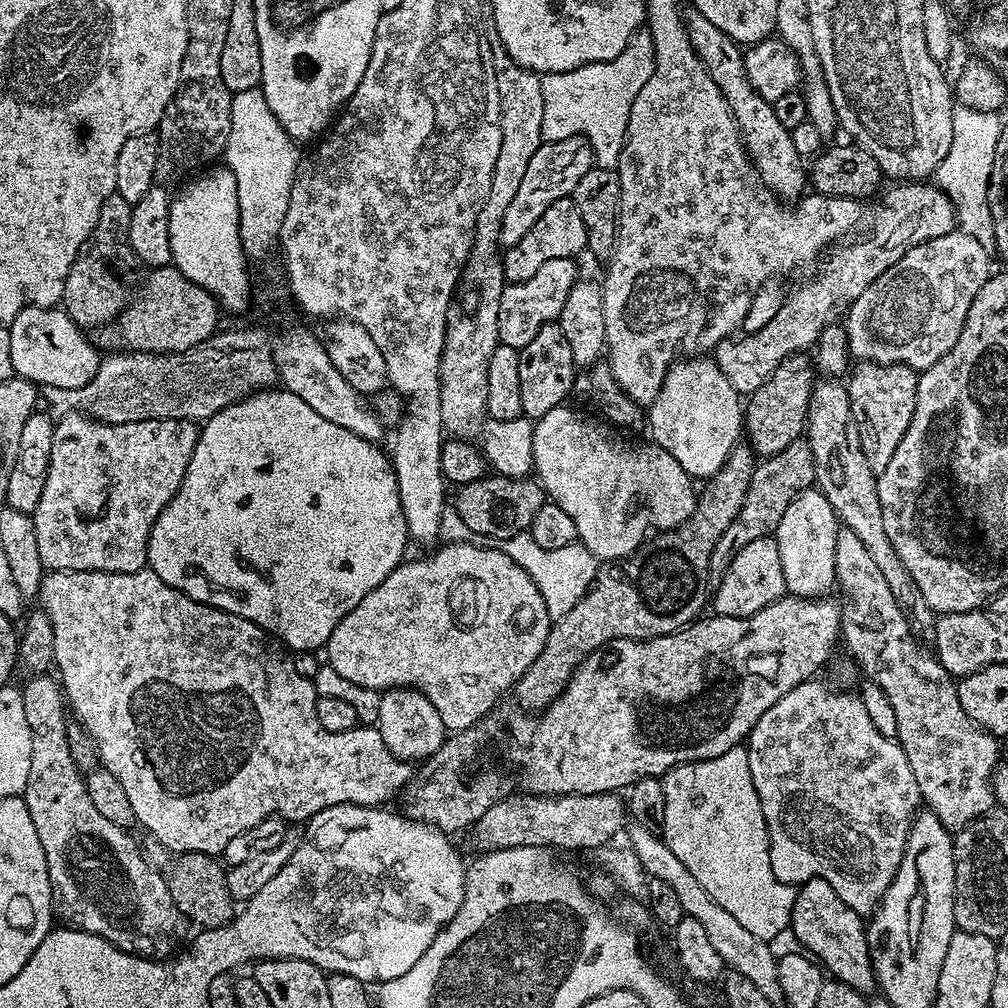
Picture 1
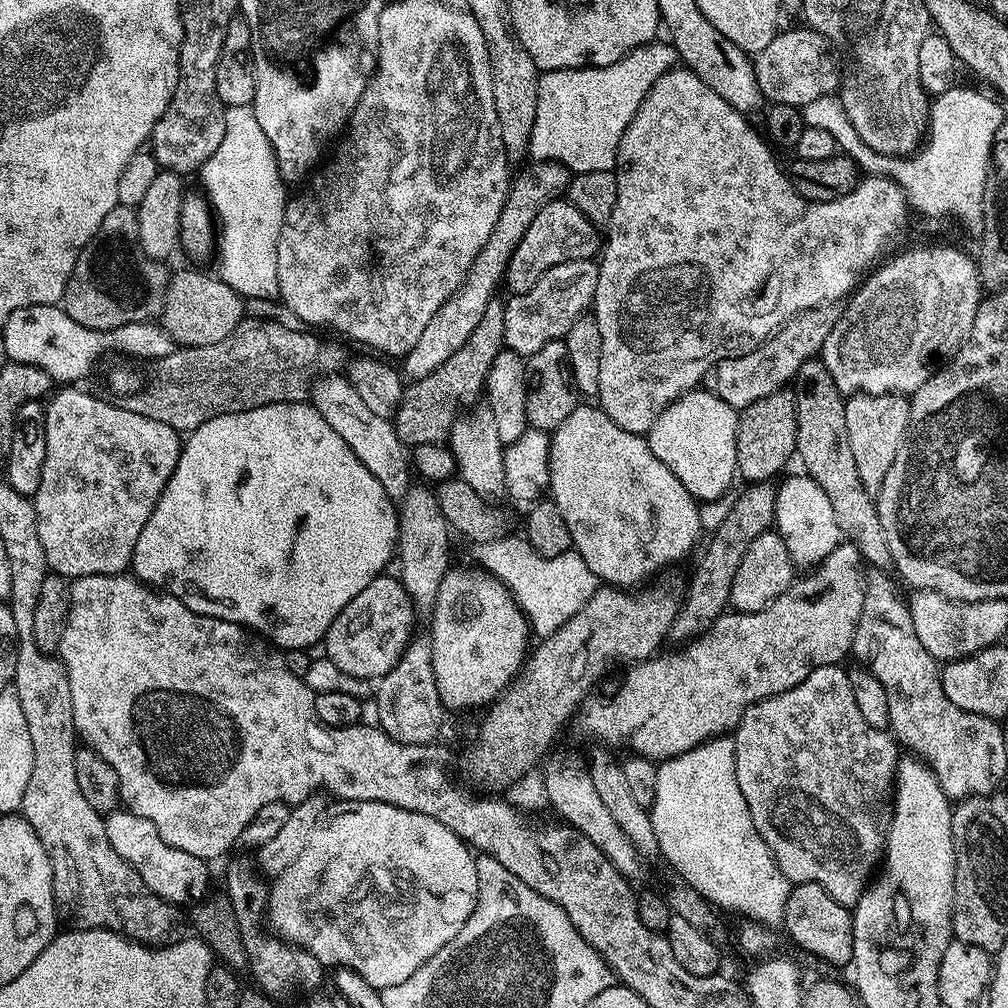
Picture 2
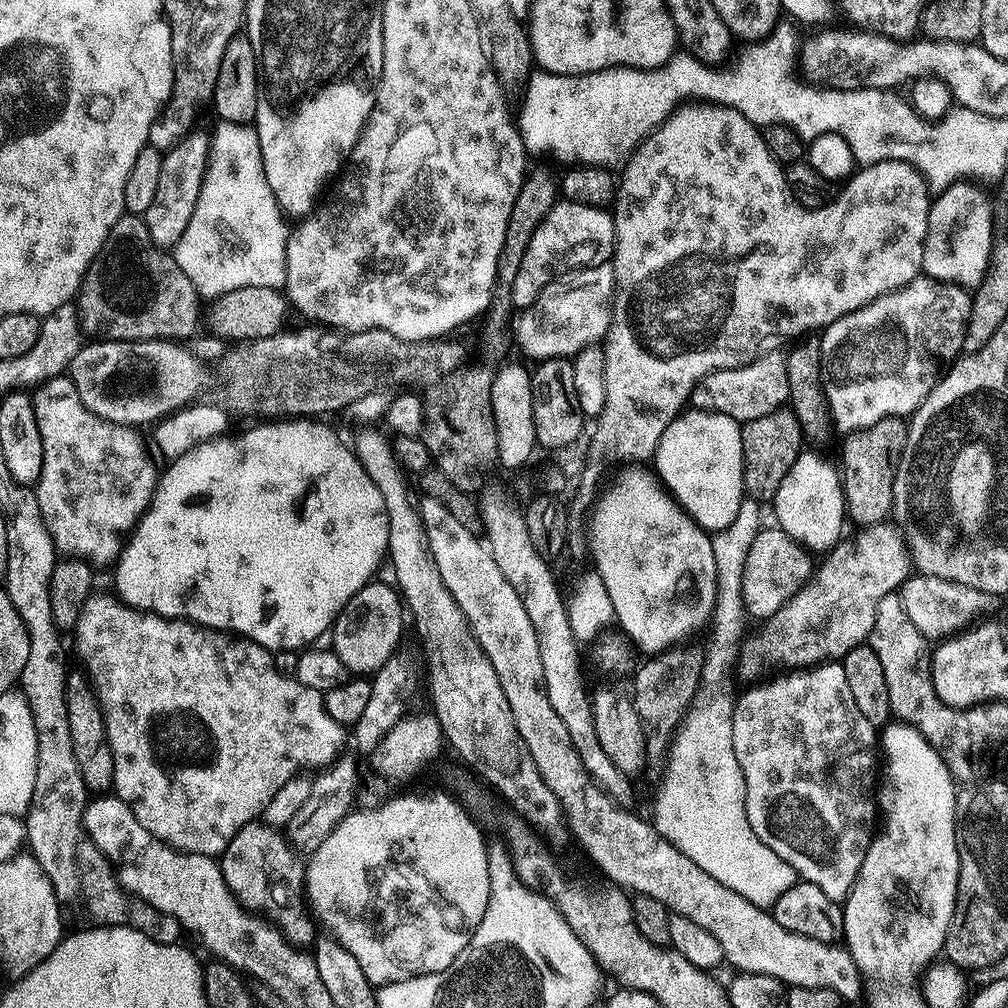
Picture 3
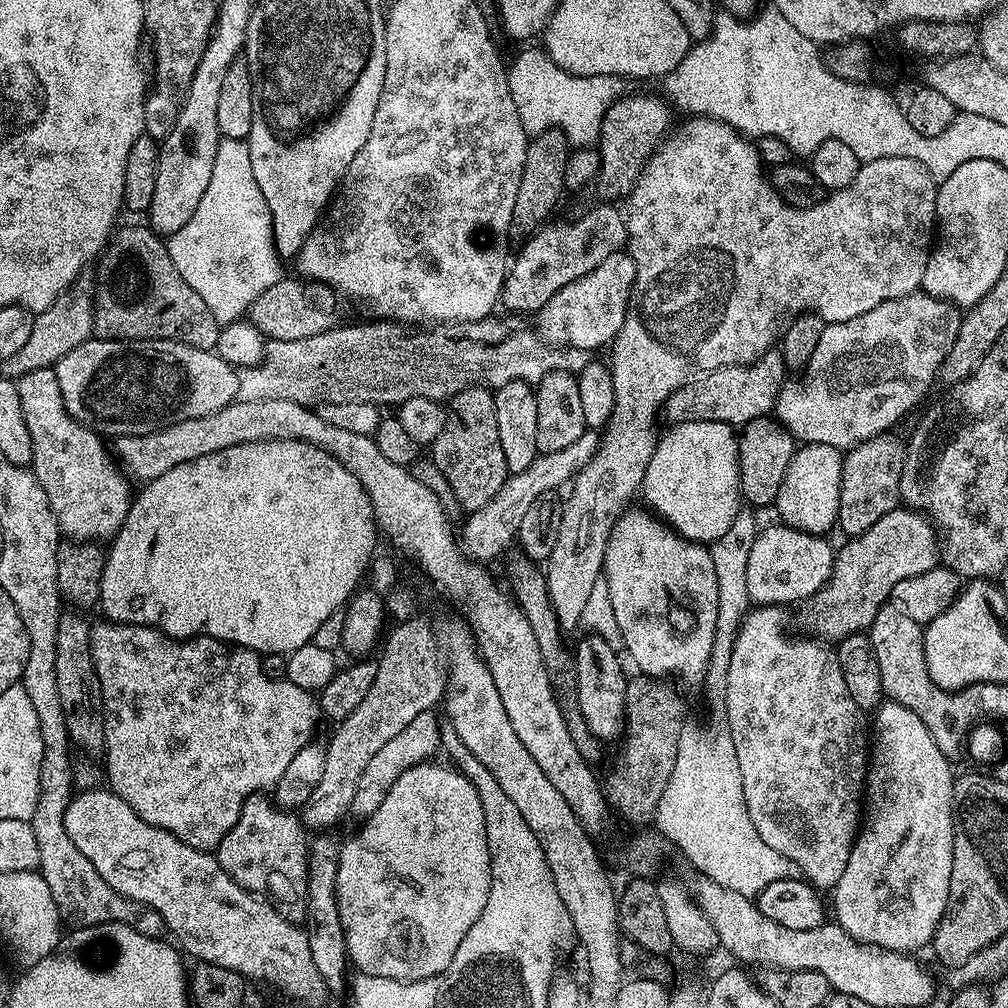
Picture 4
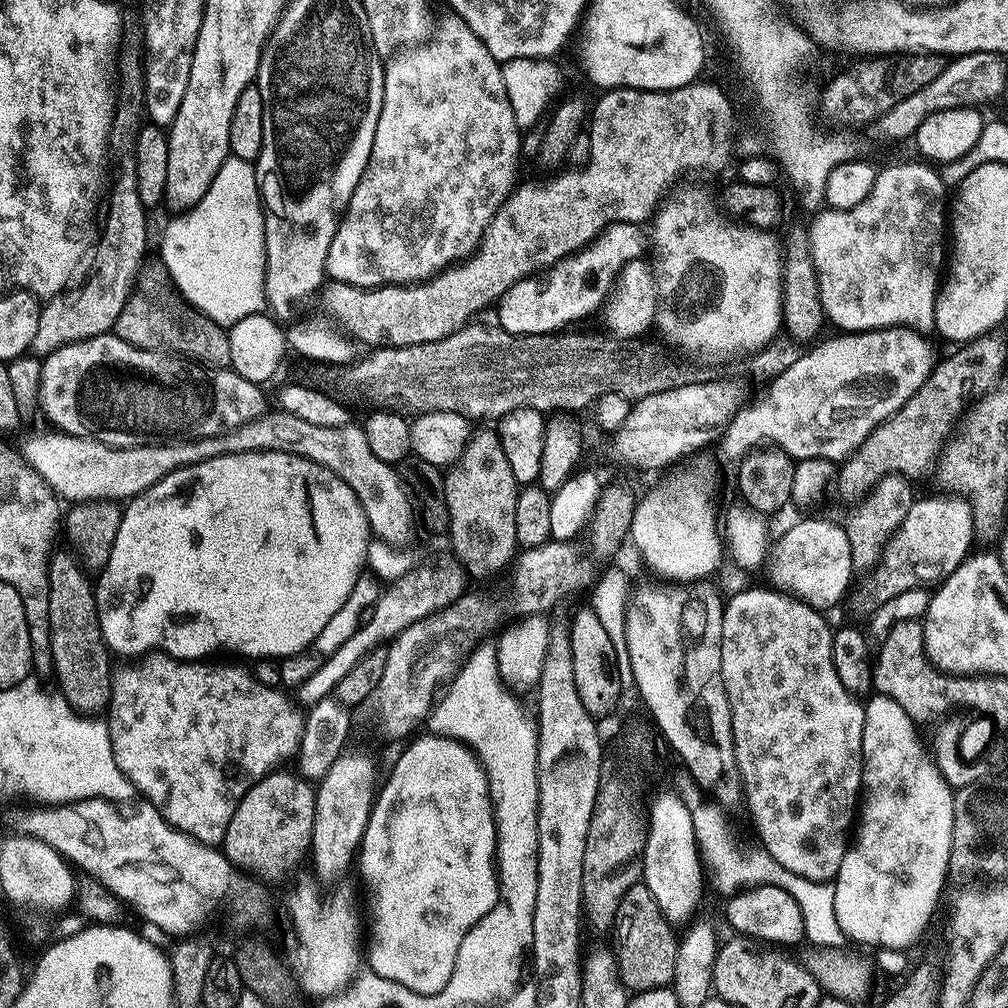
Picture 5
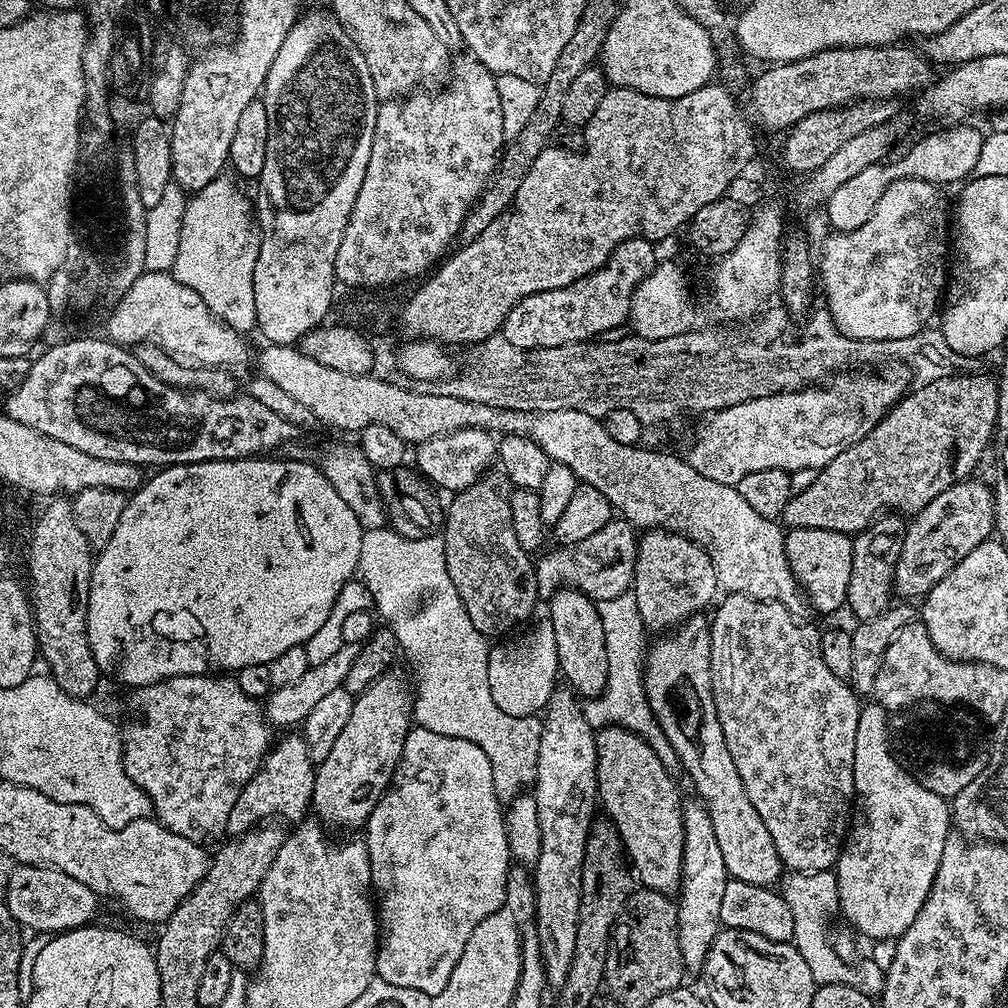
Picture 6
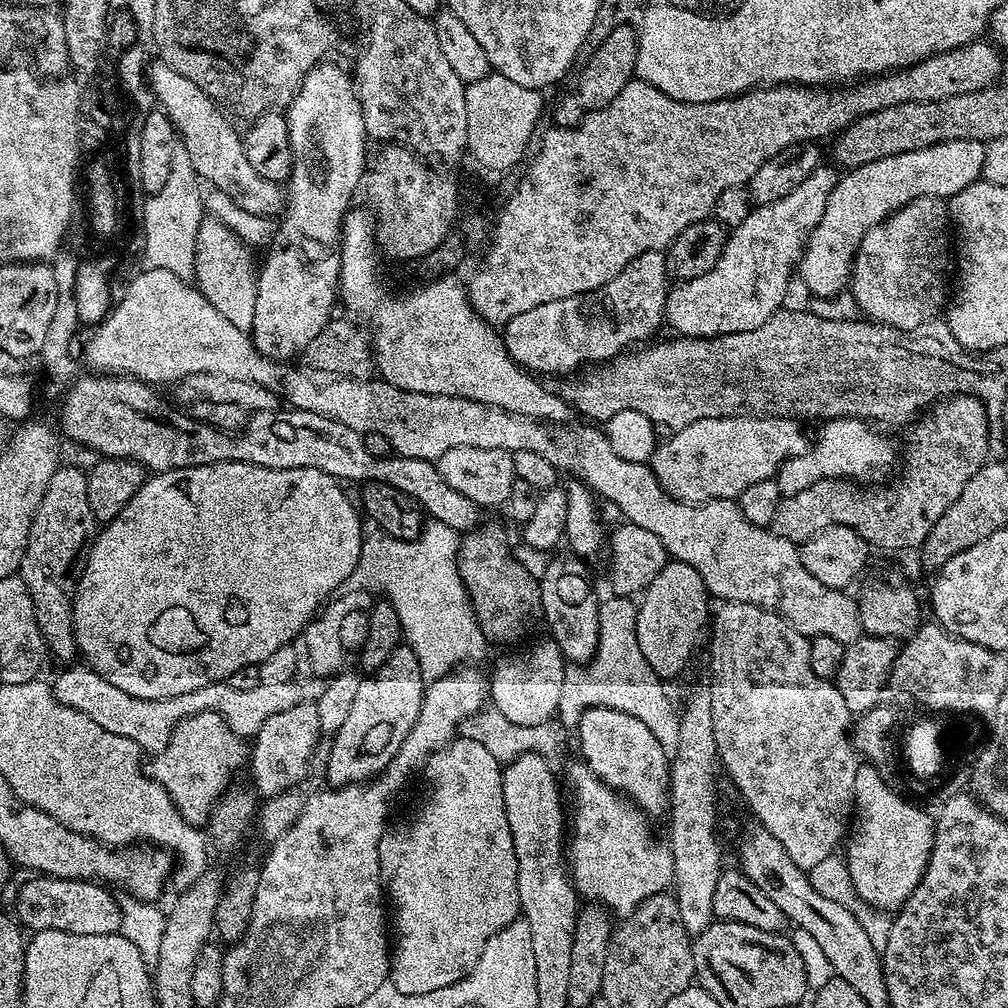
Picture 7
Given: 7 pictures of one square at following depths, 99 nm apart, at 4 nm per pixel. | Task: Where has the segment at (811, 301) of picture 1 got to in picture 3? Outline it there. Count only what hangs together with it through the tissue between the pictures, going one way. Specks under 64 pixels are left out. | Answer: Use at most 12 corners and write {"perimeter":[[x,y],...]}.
{"perimeter":[[776,352],[704,377],[712,410],[743,424],[789,401]]}

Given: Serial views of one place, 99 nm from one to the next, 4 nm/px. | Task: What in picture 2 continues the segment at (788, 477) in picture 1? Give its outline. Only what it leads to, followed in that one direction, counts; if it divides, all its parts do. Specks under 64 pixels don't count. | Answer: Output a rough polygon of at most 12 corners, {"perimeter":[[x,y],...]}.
{"perimeter":[[771,481],[729,508],[669,632],[687,642],[725,613],[731,583],[775,523]]}

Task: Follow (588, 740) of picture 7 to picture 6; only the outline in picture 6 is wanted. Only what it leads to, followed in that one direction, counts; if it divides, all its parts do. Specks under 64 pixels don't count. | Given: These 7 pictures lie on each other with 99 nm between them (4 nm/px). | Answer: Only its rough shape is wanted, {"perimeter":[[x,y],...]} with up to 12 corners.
{"perimeter":[[625,726],[596,732],[598,800],[645,888],[679,893],[682,799]]}

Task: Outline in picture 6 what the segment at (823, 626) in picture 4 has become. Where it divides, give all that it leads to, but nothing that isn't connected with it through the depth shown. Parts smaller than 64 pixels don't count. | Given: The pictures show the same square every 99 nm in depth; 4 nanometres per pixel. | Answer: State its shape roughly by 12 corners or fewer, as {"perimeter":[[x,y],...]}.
{"perimeter":[[969,478],[911,517],[895,591],[927,596],[993,535],[996,498]]}

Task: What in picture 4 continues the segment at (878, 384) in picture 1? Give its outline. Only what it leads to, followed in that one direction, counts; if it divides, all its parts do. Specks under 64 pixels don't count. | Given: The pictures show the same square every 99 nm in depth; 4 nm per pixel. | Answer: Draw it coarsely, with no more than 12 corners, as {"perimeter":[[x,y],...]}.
{"perimeter":[[872,436],[843,453],[836,524],[870,530],[901,503],[905,445]]}

